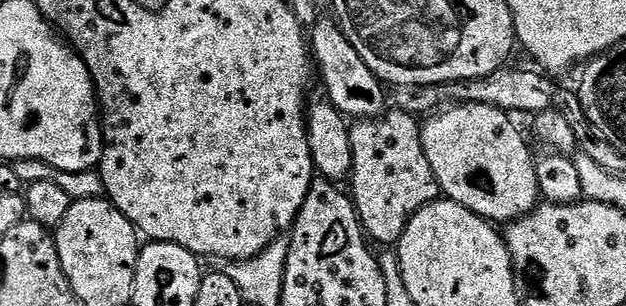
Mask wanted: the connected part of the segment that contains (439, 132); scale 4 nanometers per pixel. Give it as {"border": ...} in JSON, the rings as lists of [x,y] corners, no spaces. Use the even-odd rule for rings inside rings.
{"border":[[[461,103],[432,114],[428,123],[424,122],[421,127],[425,157],[429,157],[429,165],[433,165],[440,192],[495,225],[512,223],[514,219],[528,215],[541,202],[535,172],[536,156],[531,155],[522,133],[511,119],[514,118],[499,107]]]}

